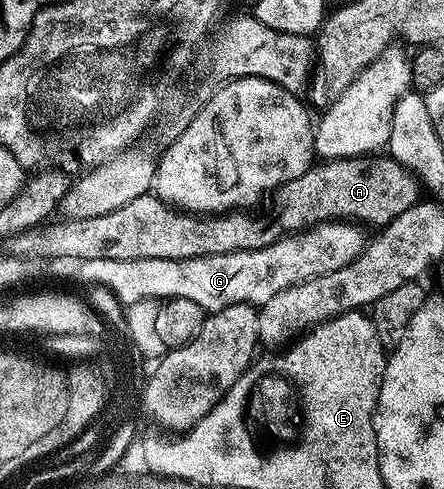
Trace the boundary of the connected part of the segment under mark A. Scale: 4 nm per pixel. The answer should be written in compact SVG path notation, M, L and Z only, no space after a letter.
M369 154L355 156L346 160L328 160L308 168L306 174L294 178L290 182L273 188L268 205L264 212L256 210L220 210L215 214L197 214L181 210L171 204L164 203L159 196L149 194L134 198L134 202L126 202L118 210L101 216L85 216L68 218L62 224L49 223L39 230L27 231L19 237L25 253L37 257L69 256L70 258L118 258L119 260L137 260L138 258L198 258L214 254L230 254L242 250L258 250L262 246L270 246L285 234L305 232L308 228L329 222L351 222L356 226L388 224L402 210L410 210L421 199L422 184L418 177L406 166L399 164L387 154Z

